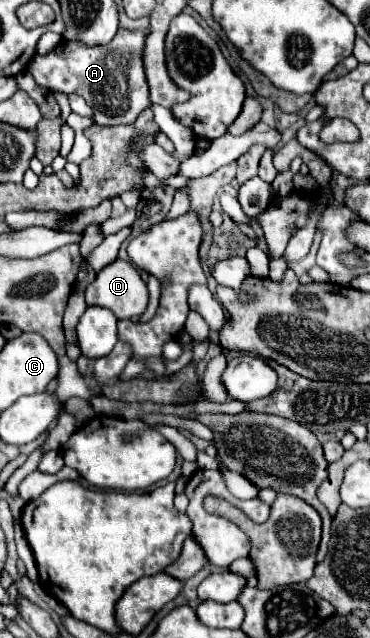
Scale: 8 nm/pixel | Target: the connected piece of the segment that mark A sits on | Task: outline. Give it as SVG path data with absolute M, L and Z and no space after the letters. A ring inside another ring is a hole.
M118 29L114 39L106 45L88 45L82 41L62 41L48 55L34 55L28 71L36 83L52 93L80 95L94 111L98 125L134 123L136 117L150 105L150 91L144 73L144 43L150 33L146 29Z

